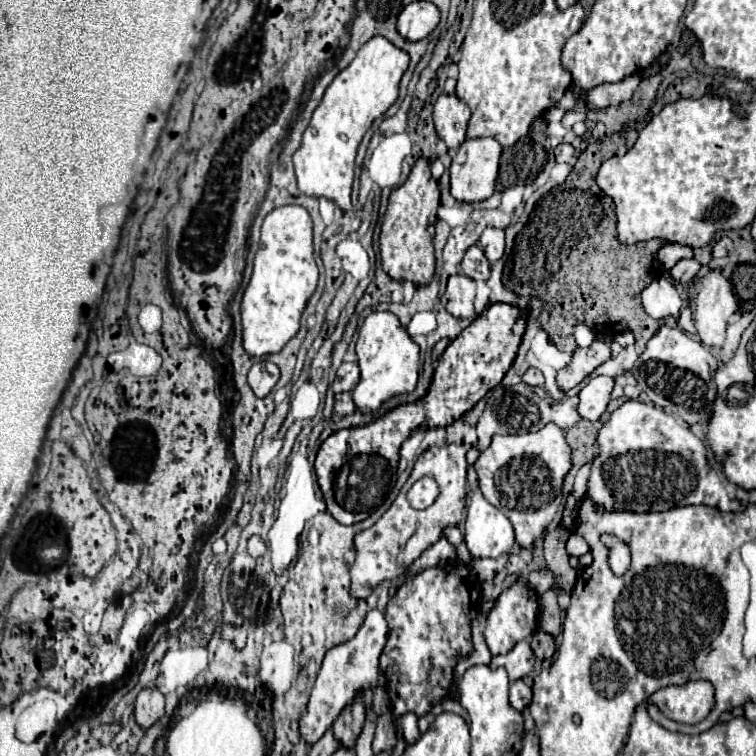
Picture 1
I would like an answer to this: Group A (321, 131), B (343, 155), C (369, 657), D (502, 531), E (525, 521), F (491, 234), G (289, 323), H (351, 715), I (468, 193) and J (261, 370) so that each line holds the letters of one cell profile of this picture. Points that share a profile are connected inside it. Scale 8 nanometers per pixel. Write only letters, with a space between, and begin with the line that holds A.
A B
C
D
E
F
G
H
I
J

